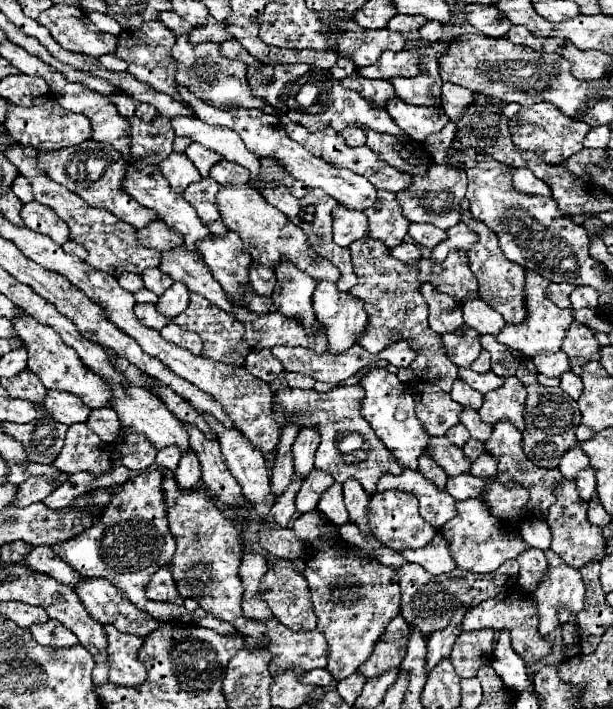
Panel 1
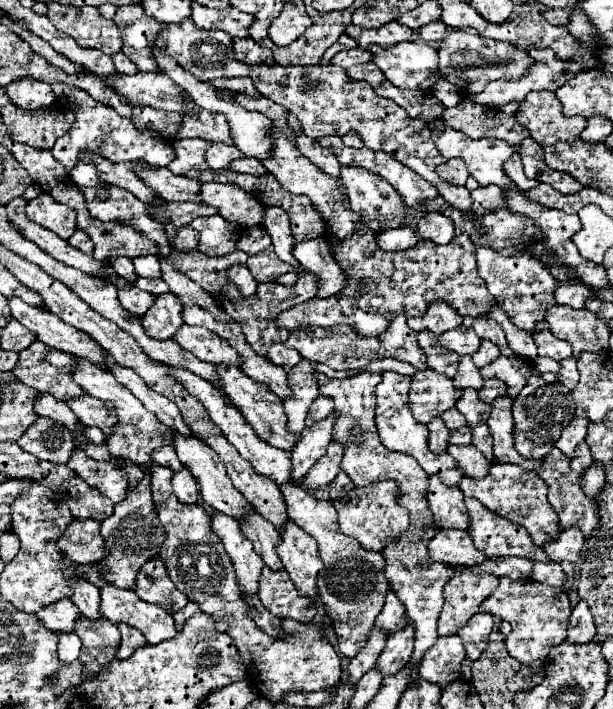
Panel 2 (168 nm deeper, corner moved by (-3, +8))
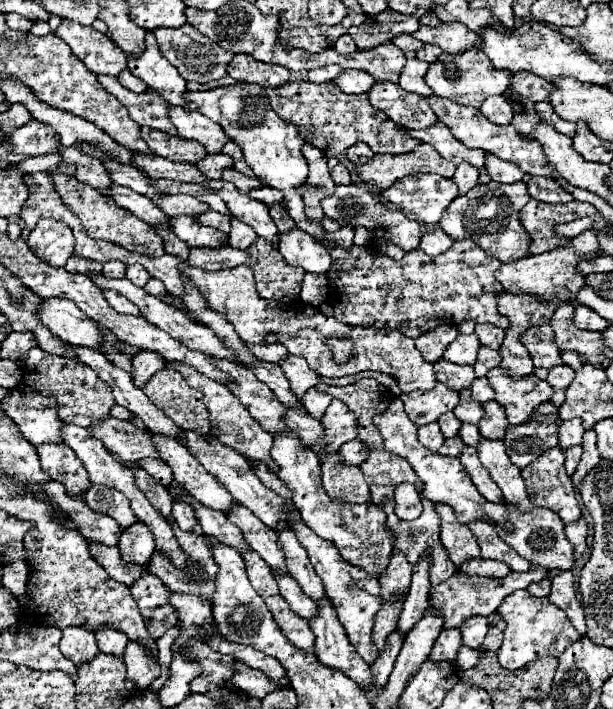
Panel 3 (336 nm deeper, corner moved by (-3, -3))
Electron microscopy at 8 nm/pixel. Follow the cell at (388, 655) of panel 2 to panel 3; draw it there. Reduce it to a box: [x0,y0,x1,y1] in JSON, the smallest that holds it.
[397,556,431,636]

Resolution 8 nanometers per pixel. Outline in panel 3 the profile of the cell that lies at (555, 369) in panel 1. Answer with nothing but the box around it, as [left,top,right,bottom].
[521,324,563,368]

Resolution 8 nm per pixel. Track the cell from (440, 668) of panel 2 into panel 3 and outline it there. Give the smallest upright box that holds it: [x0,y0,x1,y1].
[429,628,463,664]

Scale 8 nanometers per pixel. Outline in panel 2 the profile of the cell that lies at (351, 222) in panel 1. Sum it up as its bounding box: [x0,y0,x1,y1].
[219,89,361,239]

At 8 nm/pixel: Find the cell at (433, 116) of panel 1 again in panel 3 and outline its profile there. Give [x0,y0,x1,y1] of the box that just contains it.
[369,82,437,130]

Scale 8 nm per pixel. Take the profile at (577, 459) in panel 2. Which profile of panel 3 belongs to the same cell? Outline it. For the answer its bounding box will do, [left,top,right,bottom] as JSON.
[565,446,583,476]

